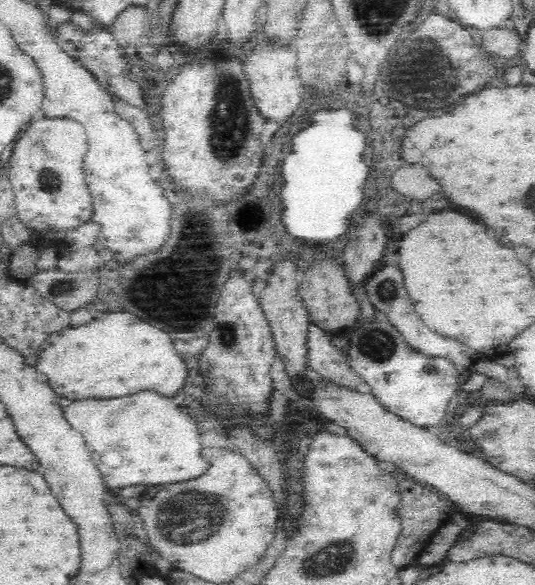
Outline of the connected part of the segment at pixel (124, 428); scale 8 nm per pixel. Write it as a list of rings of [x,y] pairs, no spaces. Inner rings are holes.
[[[140,392],[112,400],[76,400],[63,408],[70,428],[82,435],[106,488],[186,482],[206,472],[200,458],[200,432],[188,414],[156,392]],[[102,410],[108,410],[102,414]]]

